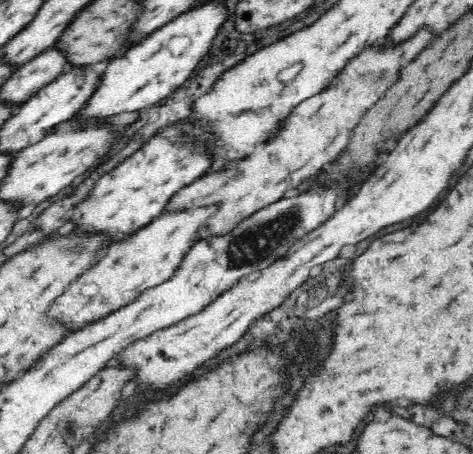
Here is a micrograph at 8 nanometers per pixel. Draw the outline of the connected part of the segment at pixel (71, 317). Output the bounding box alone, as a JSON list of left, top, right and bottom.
[47,204,219,334]

